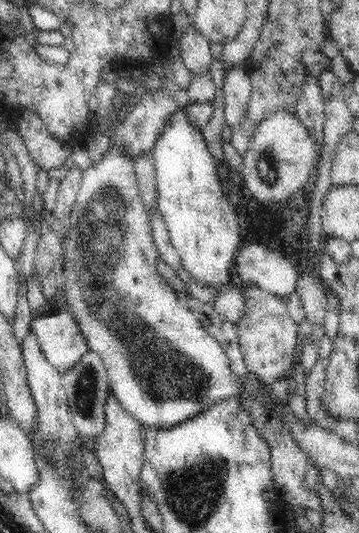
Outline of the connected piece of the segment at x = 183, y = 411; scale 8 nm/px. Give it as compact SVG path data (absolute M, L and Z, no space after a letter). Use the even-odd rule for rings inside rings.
M111 143L104 157L82 174L82 184L67 219L71 231L63 244L64 264L58 276L66 306L74 313L90 351L102 357L110 392L143 429L171 429L210 405L240 393L242 381L231 371L221 344L201 327L183 299L173 292L174 287L155 272L159 253L139 195L135 155L126 151L125 144Z

